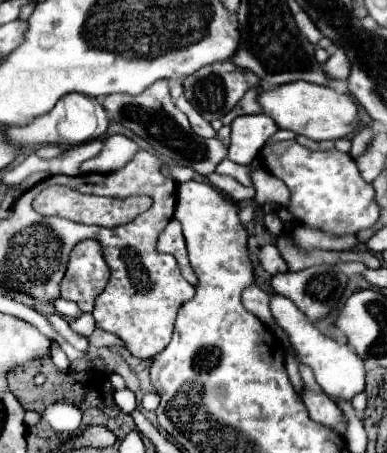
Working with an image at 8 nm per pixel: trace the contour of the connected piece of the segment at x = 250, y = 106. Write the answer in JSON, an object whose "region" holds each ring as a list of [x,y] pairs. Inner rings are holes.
{"region":[[[263,84],[263,86],[257,86],[257,88],[253,88],[253,90],[249,90],[249,92],[237,102],[237,106],[223,118],[223,124],[231,124],[237,116],[243,116],[243,114],[259,114],[261,108],[259,108],[259,104],[257,104],[257,92],[263,90],[263,88],[265,88],[265,84]]]}

